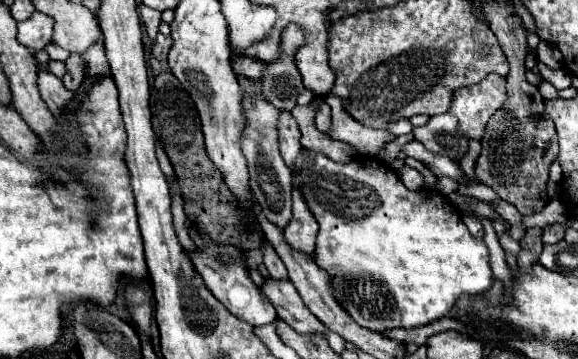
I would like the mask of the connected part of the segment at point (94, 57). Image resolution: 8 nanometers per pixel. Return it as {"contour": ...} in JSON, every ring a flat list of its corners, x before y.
{"contour":[[96,44,96,46,90,46,90,50,86,50,82,54,82,60,86,64,86,74,96,78,96,76,110,76,110,66,108,66,108,60,104,56,104,44]]}

